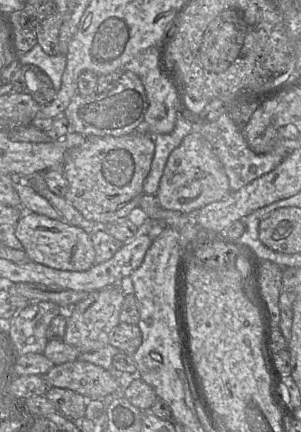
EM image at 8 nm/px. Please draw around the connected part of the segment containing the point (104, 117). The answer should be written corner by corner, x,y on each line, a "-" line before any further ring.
123,71
118,84
104,93
92,95
81,95
76,93
63,115
67,118
70,130
80,133
85,137
93,136
122,136
132,133
144,121
145,113
148,108
148,99
141,79
131,71

